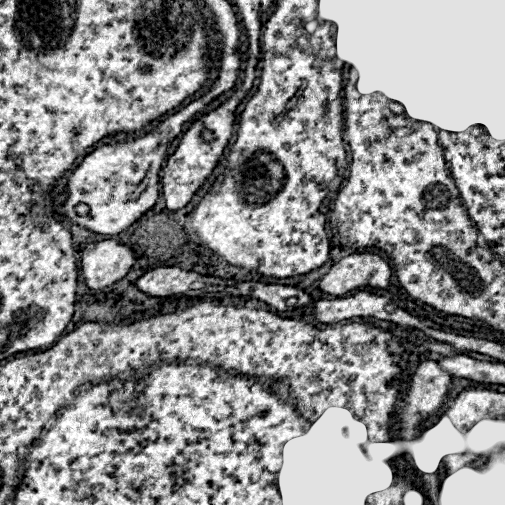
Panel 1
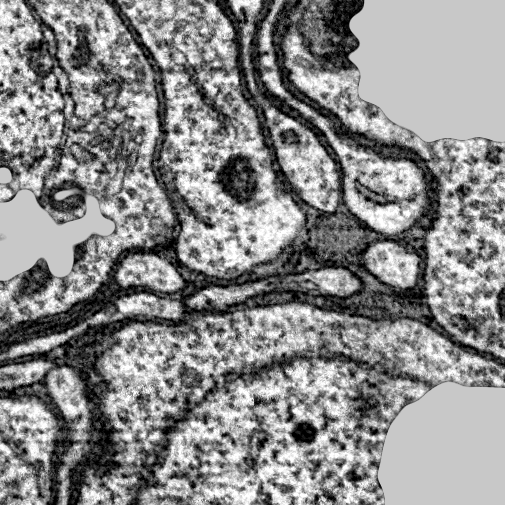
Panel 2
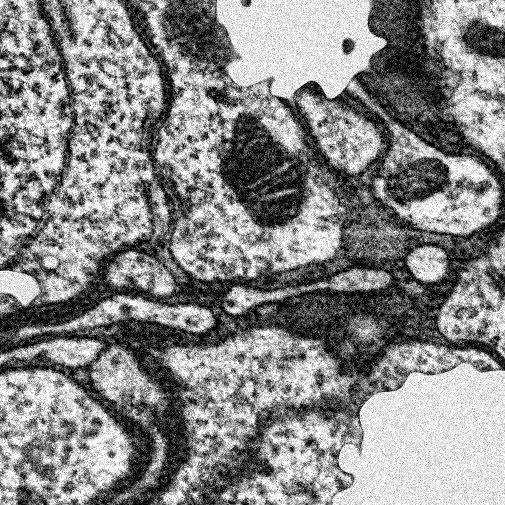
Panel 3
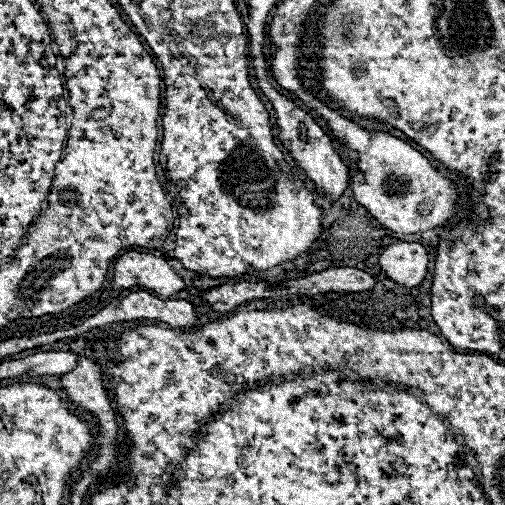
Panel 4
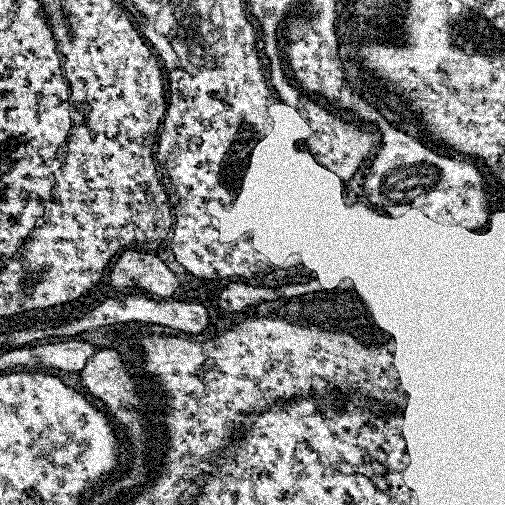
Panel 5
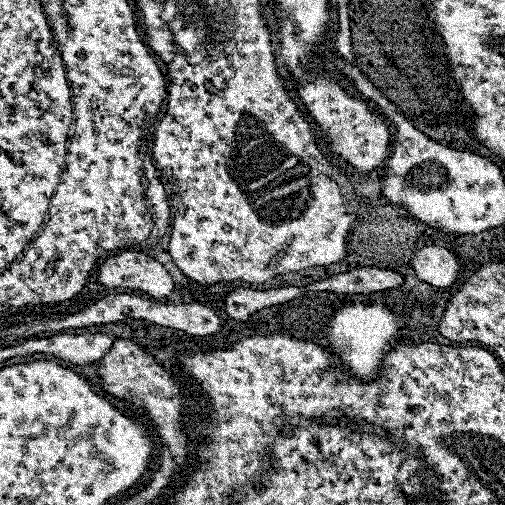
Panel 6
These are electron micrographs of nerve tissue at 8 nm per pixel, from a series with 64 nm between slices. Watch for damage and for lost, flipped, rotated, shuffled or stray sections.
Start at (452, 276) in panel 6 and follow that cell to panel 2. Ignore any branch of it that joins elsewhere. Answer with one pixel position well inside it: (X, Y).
(391, 262)

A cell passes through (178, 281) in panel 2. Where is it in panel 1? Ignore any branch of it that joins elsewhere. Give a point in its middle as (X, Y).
(367, 271)

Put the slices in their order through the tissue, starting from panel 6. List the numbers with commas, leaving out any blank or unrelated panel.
6, 3, 5, 4, 1, 2

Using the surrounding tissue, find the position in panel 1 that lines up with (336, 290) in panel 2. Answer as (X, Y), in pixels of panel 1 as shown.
(168, 290)

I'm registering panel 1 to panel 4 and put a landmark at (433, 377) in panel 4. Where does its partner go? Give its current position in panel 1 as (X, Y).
(71, 377)

